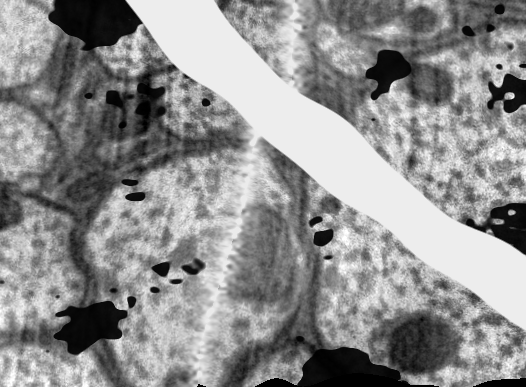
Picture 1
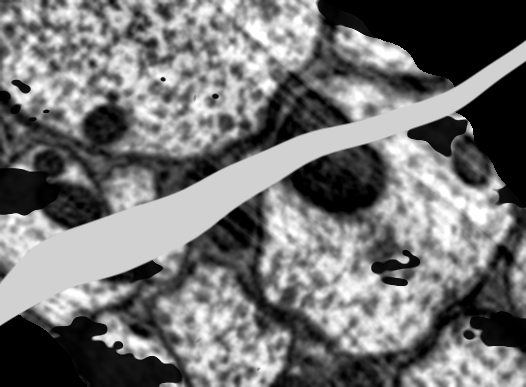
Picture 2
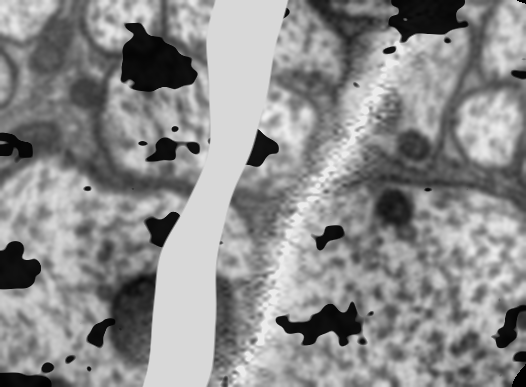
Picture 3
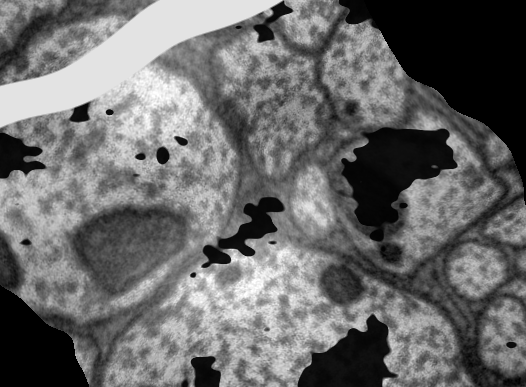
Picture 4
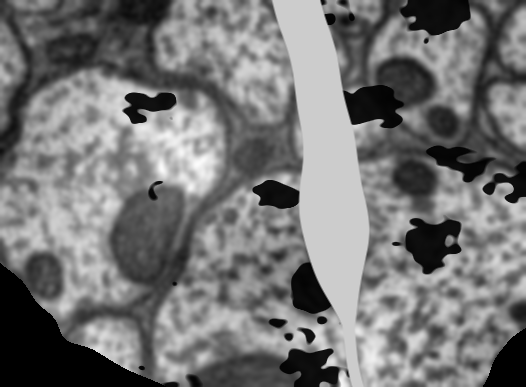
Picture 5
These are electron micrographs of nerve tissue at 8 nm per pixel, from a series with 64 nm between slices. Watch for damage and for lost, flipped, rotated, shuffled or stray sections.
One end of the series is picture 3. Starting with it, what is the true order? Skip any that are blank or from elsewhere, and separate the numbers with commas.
3, 5, 2, 1, 4

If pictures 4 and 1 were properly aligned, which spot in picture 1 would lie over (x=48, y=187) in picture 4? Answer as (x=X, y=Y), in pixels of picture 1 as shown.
(x=174, y=301)

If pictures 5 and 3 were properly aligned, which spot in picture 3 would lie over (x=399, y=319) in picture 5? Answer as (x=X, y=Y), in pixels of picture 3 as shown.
(x=424, y=343)

